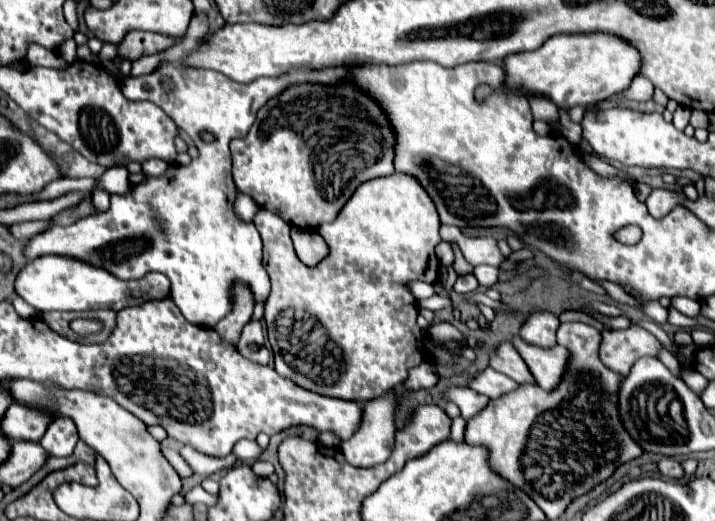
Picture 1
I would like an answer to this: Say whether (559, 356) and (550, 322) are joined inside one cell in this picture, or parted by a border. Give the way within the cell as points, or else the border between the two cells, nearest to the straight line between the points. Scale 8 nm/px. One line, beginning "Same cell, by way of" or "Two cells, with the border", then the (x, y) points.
Two cells, with the border (519, 336), (526, 343), (529, 343), (530, 345), (535, 345), (536, 347), (543, 347), (549, 349), (552, 347), (557, 347), (557, 345)

